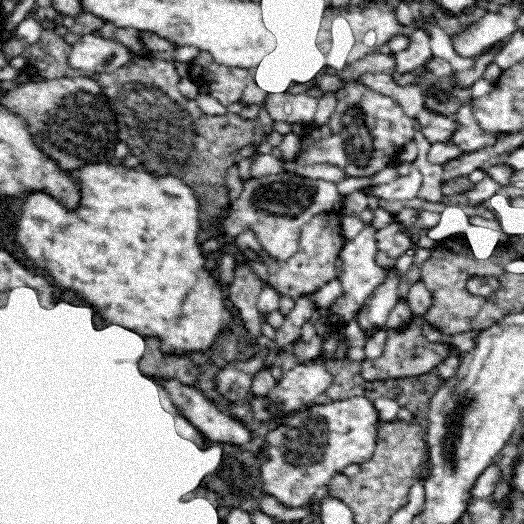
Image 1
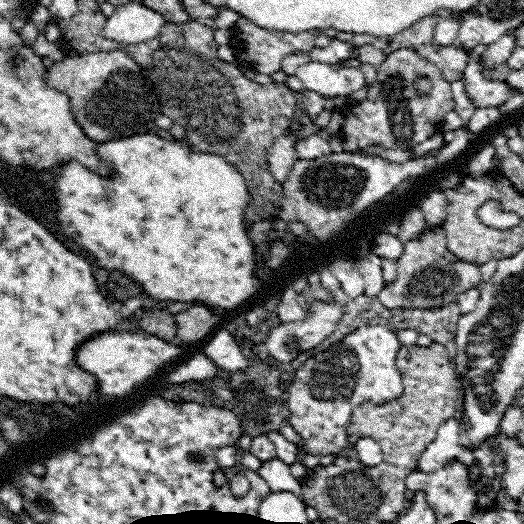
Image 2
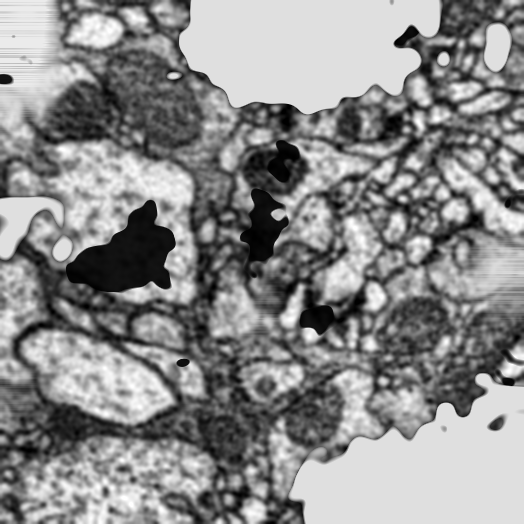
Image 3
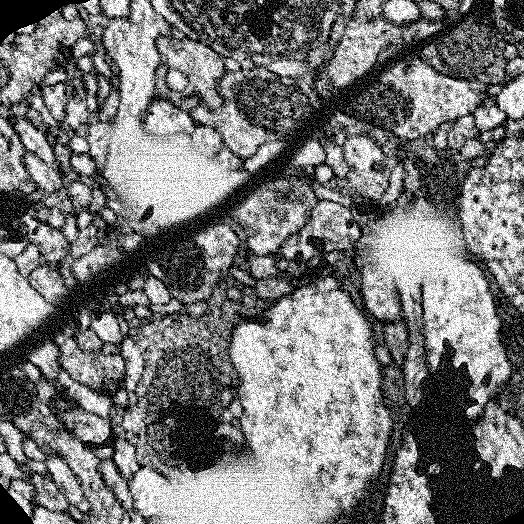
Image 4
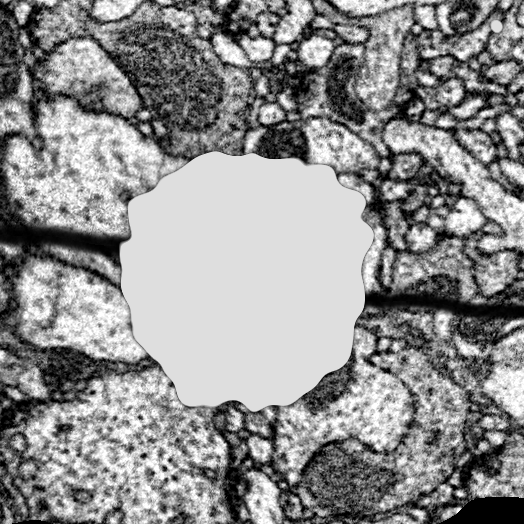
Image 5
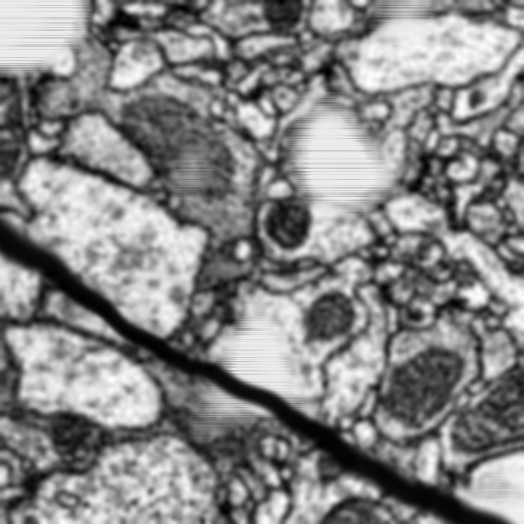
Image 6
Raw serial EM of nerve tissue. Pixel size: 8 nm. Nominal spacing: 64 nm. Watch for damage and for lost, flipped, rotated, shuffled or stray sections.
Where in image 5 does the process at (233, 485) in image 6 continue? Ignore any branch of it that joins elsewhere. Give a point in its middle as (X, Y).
(235, 420)

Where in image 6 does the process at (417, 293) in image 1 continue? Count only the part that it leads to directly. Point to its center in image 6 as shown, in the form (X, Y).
(422, 312)

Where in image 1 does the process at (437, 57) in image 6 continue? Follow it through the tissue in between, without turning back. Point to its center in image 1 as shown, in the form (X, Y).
(238, 33)

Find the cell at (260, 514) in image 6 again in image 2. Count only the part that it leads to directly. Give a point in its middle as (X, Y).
(280, 478)

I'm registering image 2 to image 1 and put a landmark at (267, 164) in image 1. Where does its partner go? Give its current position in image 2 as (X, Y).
(316, 148)

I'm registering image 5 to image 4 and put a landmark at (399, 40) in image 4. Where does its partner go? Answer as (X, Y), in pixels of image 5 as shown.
(409, 422)

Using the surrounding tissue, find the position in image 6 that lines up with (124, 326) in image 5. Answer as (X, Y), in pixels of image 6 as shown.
(137, 397)

